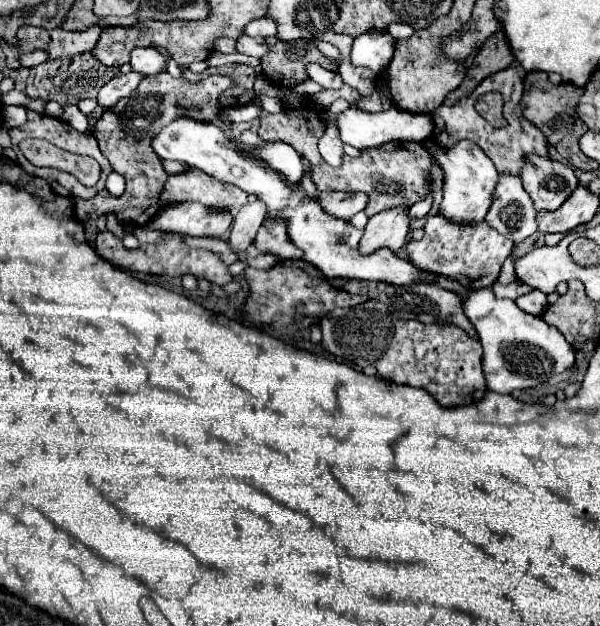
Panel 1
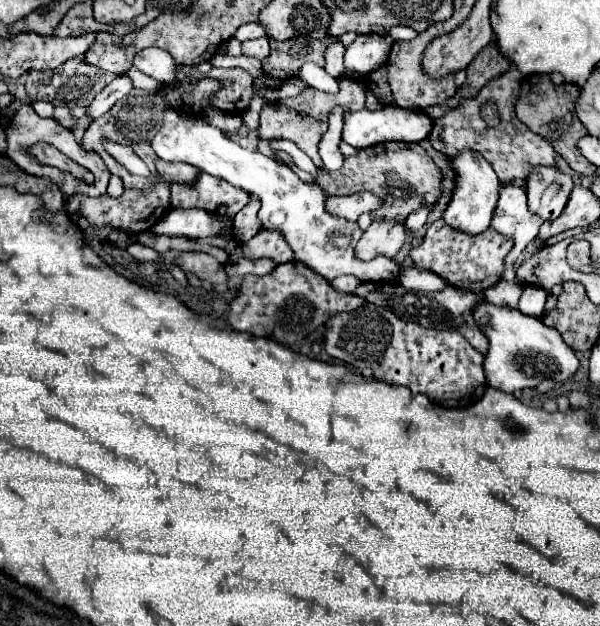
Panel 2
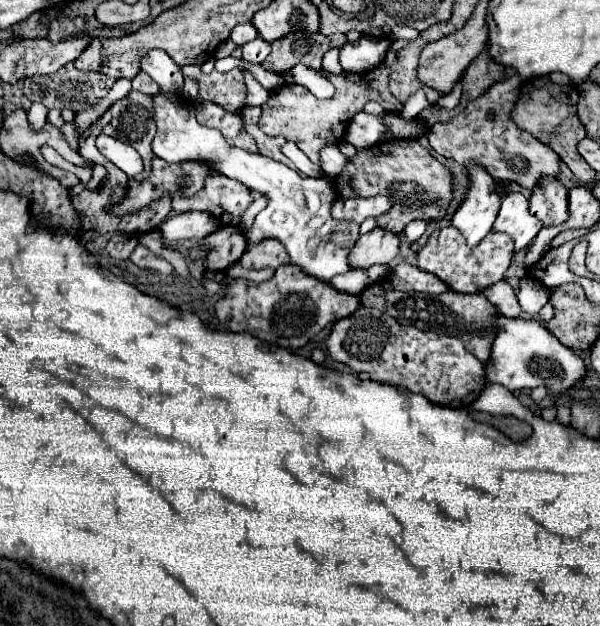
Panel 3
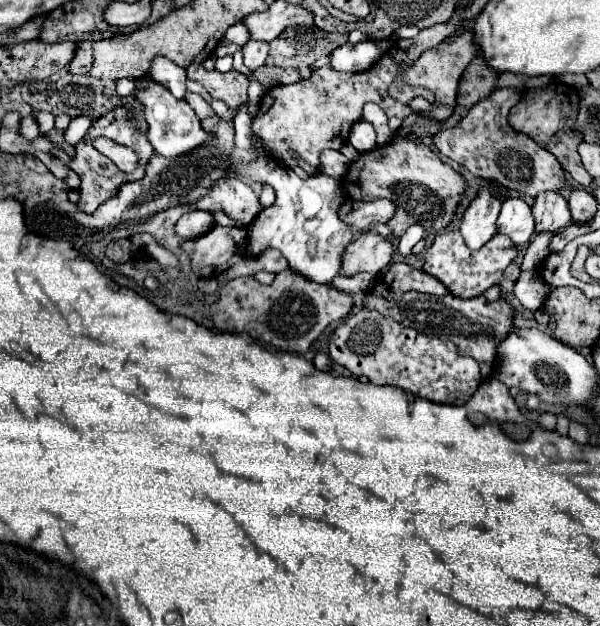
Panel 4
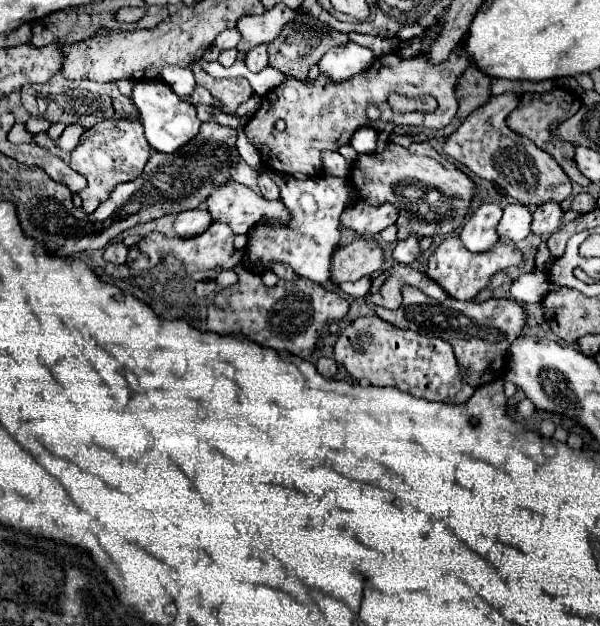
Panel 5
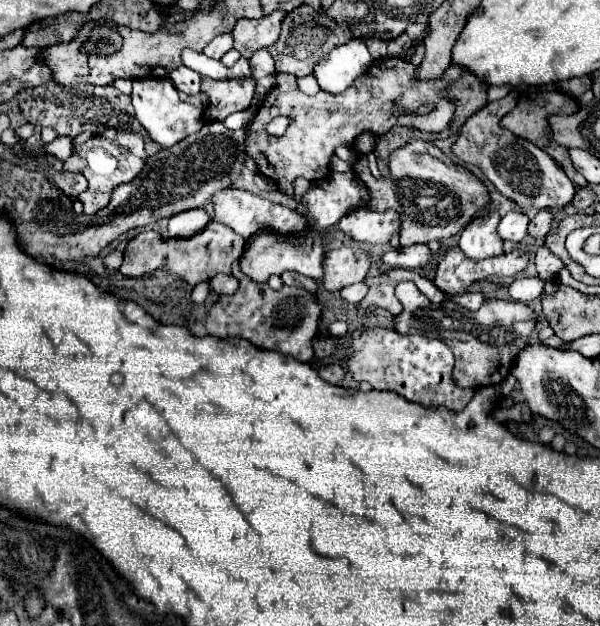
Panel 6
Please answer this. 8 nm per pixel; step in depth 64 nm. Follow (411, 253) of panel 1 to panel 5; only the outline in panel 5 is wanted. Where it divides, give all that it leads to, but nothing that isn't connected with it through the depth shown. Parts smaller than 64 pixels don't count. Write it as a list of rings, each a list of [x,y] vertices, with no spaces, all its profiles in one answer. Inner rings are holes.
[[[446,238],[436,252],[430,256],[430,264],[428,264],[428,276],[440,284],[444,288],[444,292],[452,298],[460,298],[460,300],[472,300],[472,296],[476,296],[494,274],[508,270],[512,266],[518,266],[522,262],[522,252],[514,246],[514,244],[496,244],[496,248],[492,248],[492,252],[484,252],[484,254],[472,254],[468,252],[462,244],[460,238]]]

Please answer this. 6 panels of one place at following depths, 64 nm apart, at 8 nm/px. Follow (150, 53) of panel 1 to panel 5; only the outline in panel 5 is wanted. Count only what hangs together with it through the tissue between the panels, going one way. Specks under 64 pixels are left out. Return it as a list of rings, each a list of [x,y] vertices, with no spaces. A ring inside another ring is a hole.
[[[162,68],[160,78],[168,82],[168,86],[178,94],[178,96],[186,96],[192,94],[196,88],[196,80],[190,68]]]

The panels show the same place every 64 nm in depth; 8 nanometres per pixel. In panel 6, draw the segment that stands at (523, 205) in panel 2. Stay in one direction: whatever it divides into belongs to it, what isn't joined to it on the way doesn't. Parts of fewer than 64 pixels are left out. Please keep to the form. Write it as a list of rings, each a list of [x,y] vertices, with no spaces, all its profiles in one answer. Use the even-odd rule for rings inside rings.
[[[508,212],[498,224],[498,236],[506,242],[520,242],[526,236],[526,226],[530,218],[524,212]]]

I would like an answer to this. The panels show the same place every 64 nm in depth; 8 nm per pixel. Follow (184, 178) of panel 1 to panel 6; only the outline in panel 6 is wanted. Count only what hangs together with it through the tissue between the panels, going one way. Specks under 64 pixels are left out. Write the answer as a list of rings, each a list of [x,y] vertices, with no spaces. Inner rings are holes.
[[[228,188],[224,192],[216,192],[216,196],[212,196],[212,202],[214,202],[214,220],[232,228],[238,236],[242,236],[246,240],[262,230],[272,230],[272,232],[288,236],[288,234],[304,232],[308,228],[308,220],[300,212],[290,210],[280,204],[272,204],[272,202],[262,200],[256,194],[250,194],[240,188]]]

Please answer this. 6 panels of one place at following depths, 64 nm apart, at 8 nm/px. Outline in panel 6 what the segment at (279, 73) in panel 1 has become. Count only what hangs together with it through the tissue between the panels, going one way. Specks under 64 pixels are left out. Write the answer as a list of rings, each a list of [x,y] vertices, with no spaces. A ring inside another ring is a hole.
[[[308,4],[298,6],[292,10],[284,20],[282,20],[282,32],[276,44],[268,48],[272,58],[276,60],[276,70],[284,74],[294,74],[294,76],[308,76],[318,60],[322,60],[332,48],[352,40],[352,32],[340,28],[332,18],[328,18],[324,12],[314,10]]]

